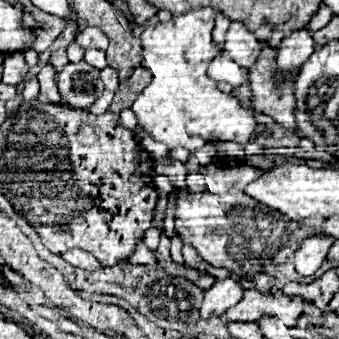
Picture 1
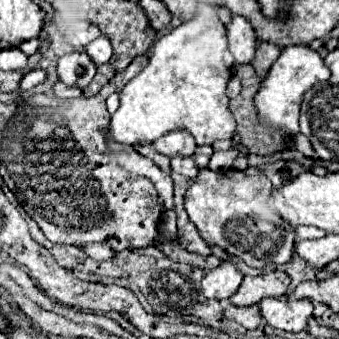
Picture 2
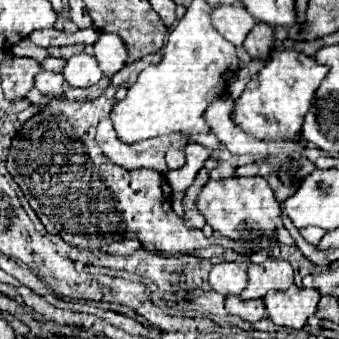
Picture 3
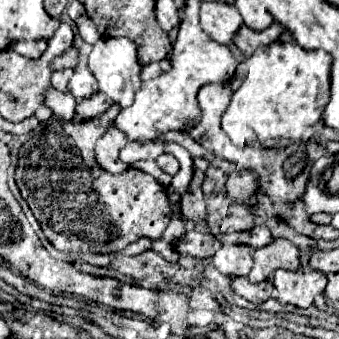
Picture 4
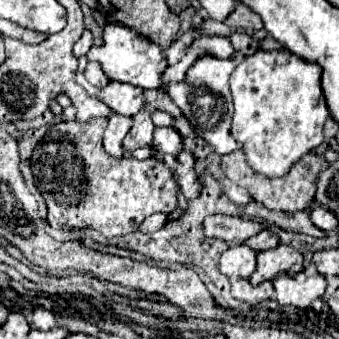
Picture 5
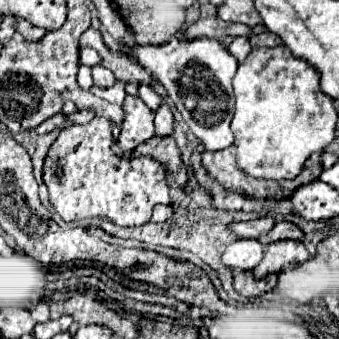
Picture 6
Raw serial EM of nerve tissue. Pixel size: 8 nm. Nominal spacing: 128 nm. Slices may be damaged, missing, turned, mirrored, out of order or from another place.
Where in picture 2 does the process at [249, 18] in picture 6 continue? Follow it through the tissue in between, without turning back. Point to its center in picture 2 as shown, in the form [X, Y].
[266, 55]

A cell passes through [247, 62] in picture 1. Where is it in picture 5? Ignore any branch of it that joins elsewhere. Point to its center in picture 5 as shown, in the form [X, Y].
[218, 0]

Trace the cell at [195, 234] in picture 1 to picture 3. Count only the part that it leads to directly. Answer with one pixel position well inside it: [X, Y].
[245, 209]

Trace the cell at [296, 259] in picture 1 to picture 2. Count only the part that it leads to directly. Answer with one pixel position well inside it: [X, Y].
[319, 253]

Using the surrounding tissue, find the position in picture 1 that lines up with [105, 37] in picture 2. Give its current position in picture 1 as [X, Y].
[112, 48]

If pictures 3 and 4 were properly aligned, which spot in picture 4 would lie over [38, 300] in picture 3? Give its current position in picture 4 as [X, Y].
[35, 311]

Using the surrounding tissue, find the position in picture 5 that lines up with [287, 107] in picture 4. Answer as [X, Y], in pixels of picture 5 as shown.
[284, 118]

